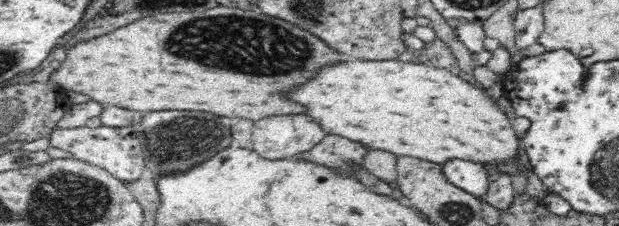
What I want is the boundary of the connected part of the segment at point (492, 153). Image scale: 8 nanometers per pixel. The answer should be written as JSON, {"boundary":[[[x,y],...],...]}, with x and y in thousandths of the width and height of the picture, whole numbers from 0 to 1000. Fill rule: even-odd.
{"boundary":[[[564,257],[559,274],[523,292],[504,354],[478,381],[468,442],[488,460],[496,509],[507,522],[530,593],[546,593],[575,637],[585,628],[598,659],[627,664],[641,690],[669,695],[714,726],[730,699],[763,717],[824,717],[834,690],[848,708],[842,593],[827,566],[830,531],[819,522],[798,438],[788,429],[774,376],[759,372],[717,301],[643,265],[583,265]]]}

